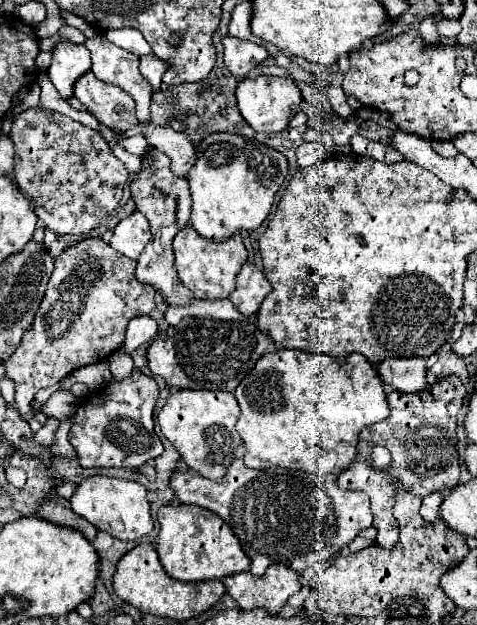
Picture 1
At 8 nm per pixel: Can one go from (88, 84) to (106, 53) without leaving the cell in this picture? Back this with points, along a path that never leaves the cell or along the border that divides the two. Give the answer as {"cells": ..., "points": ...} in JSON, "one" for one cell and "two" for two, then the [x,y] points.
{"cells":"two","points":[[91,70],[97,79],[105,81],[106,84],[116,85],[133,97],[134,104],[136,104],[138,124]]}

